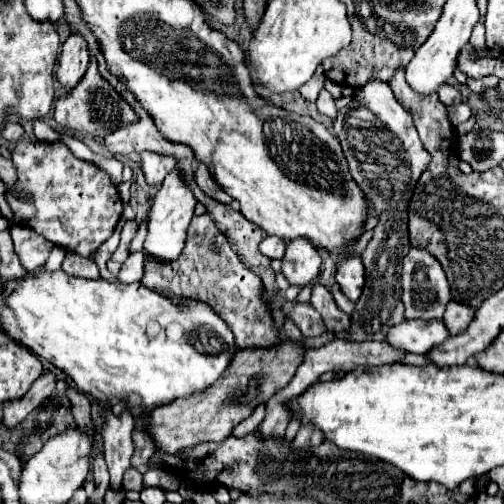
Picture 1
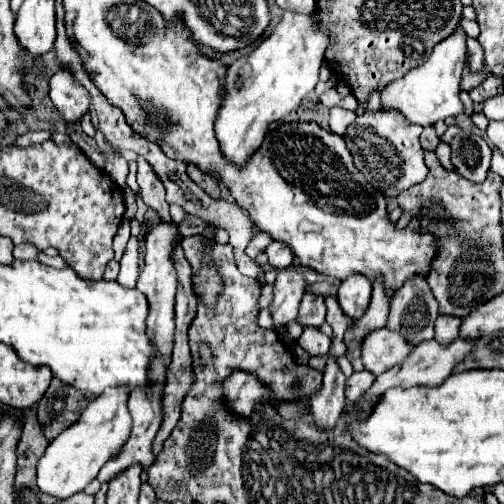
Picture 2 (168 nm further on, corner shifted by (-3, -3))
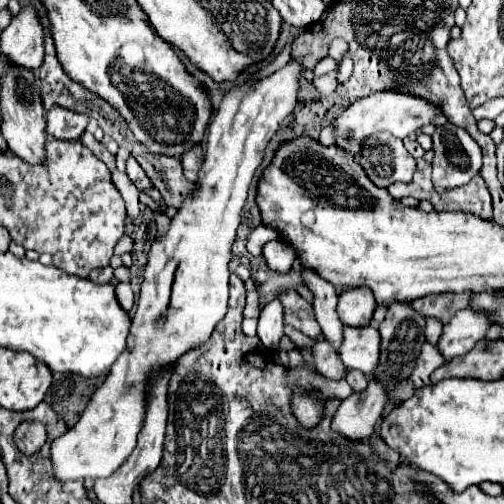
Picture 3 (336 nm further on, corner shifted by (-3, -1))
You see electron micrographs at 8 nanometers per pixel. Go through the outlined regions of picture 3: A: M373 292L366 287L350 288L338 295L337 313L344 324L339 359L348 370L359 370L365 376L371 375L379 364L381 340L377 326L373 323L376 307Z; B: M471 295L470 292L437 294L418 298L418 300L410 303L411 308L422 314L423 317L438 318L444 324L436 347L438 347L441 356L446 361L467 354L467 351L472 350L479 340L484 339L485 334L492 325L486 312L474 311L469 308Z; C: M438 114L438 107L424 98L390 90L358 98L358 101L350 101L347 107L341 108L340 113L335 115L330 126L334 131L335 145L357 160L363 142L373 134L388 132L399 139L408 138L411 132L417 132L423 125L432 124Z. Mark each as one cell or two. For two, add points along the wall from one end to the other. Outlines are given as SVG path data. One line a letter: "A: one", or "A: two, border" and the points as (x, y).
A: two, border (373, 324), (362, 327), (344, 326)
B: two, border (468, 307), (459, 309), (446, 325)
C: one

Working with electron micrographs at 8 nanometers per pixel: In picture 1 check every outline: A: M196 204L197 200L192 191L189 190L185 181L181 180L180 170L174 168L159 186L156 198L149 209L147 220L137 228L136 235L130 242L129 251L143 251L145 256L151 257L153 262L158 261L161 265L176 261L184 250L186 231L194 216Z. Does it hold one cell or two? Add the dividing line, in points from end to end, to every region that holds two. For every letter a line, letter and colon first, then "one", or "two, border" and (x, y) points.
A: two, border (146, 221), (146, 232), (142, 243), (143, 250)

